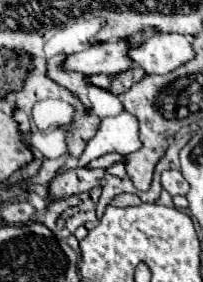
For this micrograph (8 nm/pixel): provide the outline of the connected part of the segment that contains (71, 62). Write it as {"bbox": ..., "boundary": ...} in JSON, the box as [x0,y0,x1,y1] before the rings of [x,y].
{"bbox":[65,39,139,75],"boundary":[[[121,39],[117,43],[103,43],[103,45],[93,45],[85,51],[69,55],[65,61],[65,69],[69,71],[79,71],[83,75],[95,75],[95,73],[107,73],[107,75],[117,75],[133,67],[131,57],[127,57],[127,49],[131,45],[139,45],[137,41],[131,39]]]}

